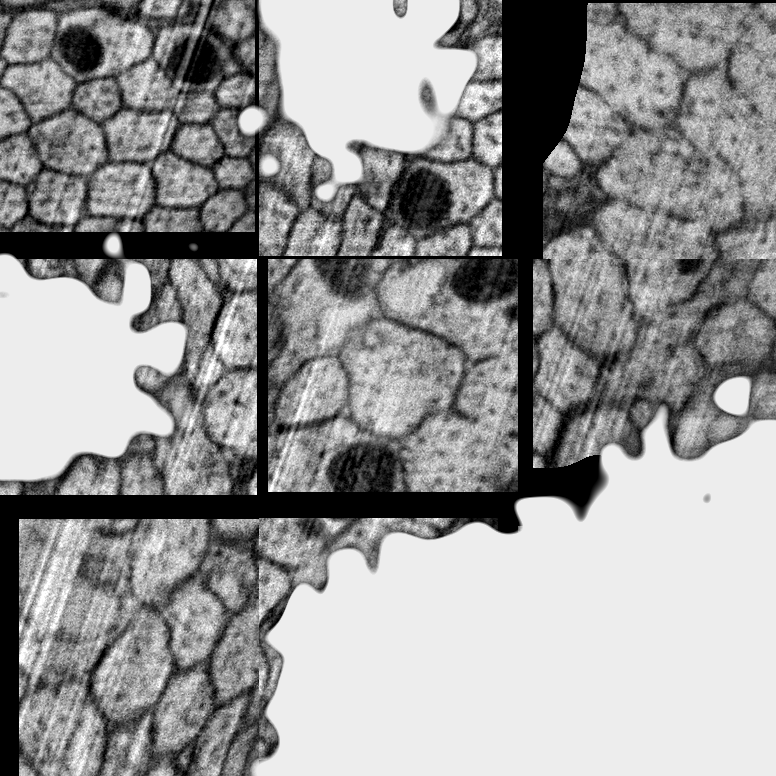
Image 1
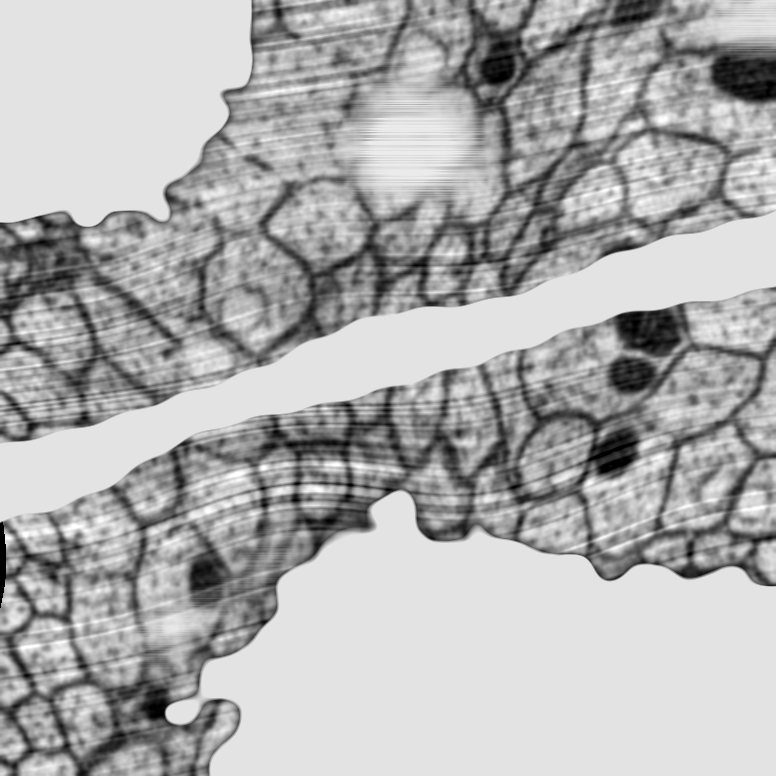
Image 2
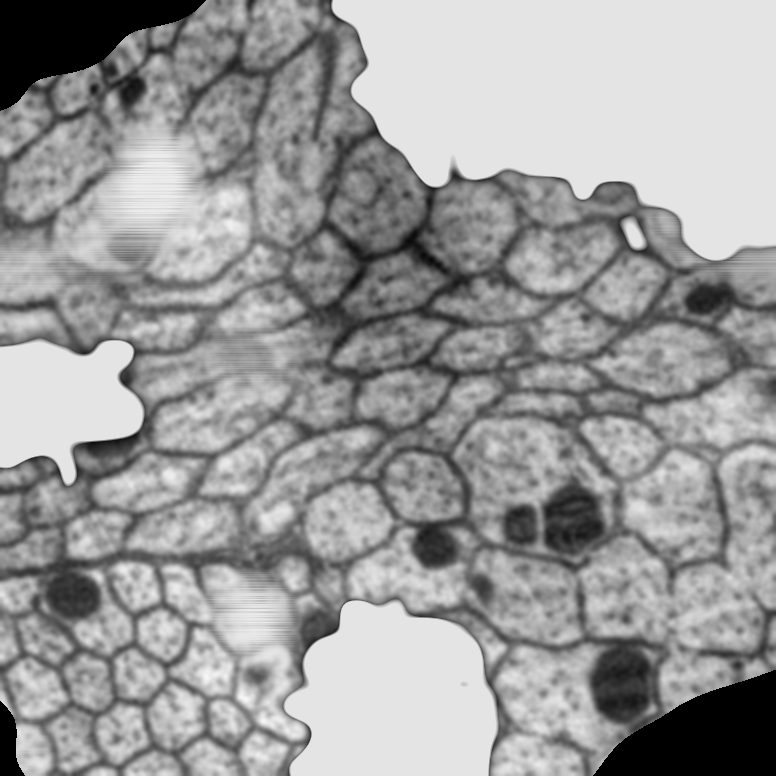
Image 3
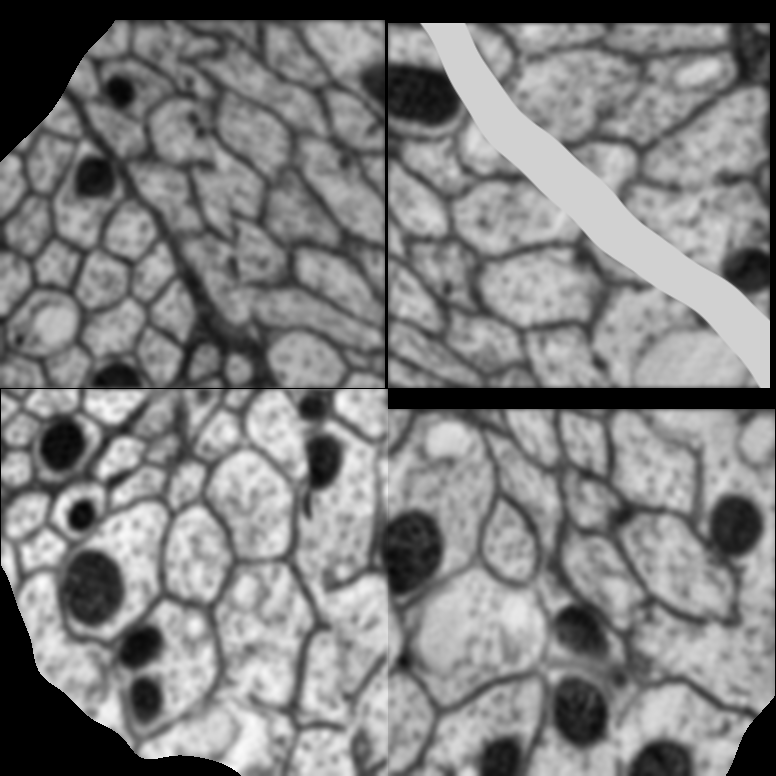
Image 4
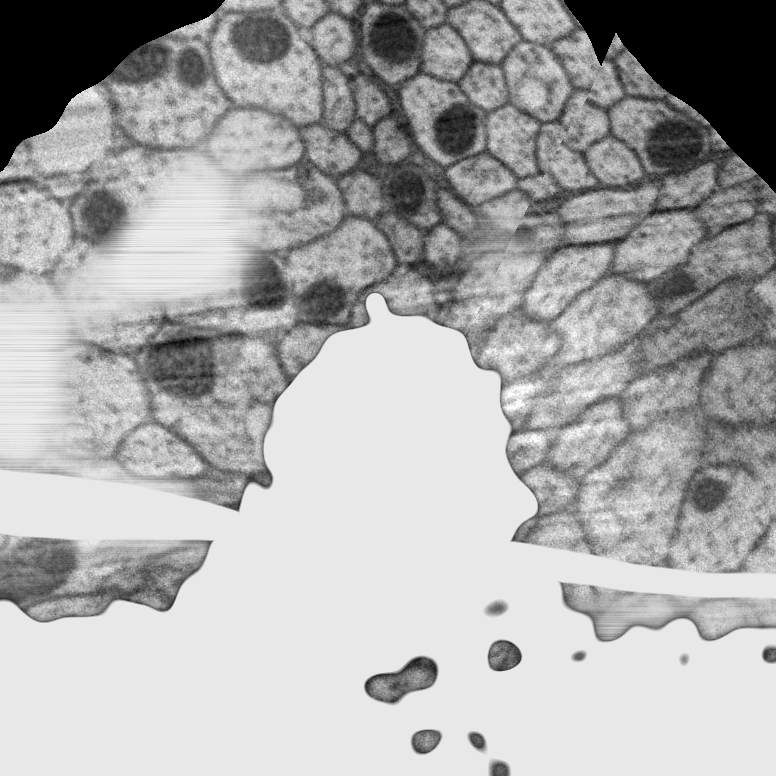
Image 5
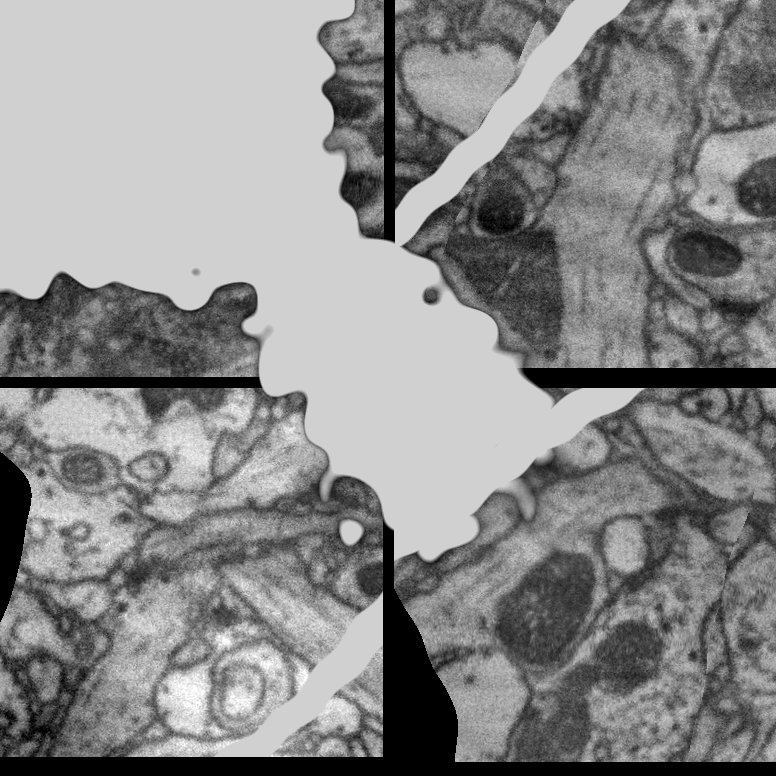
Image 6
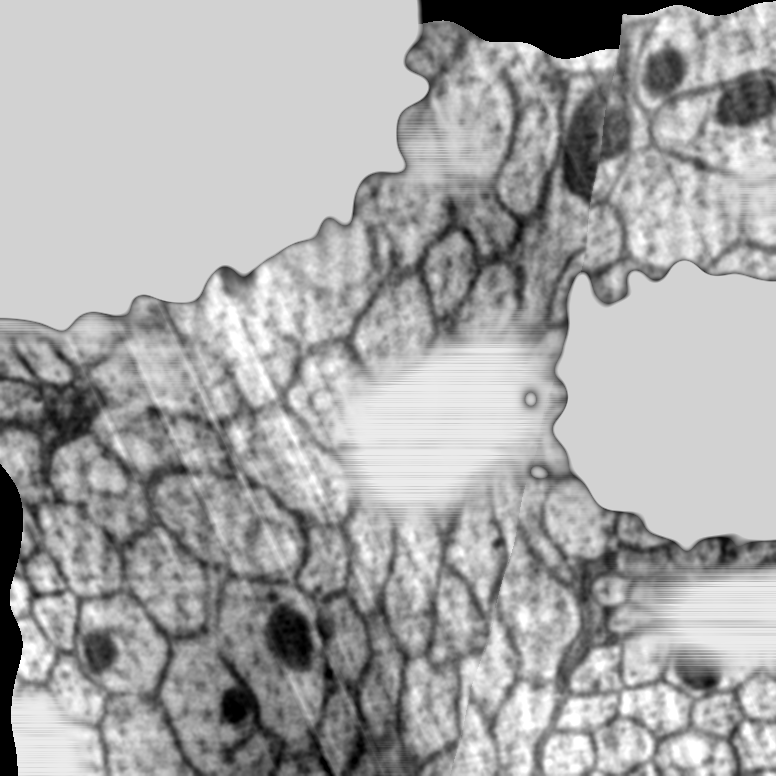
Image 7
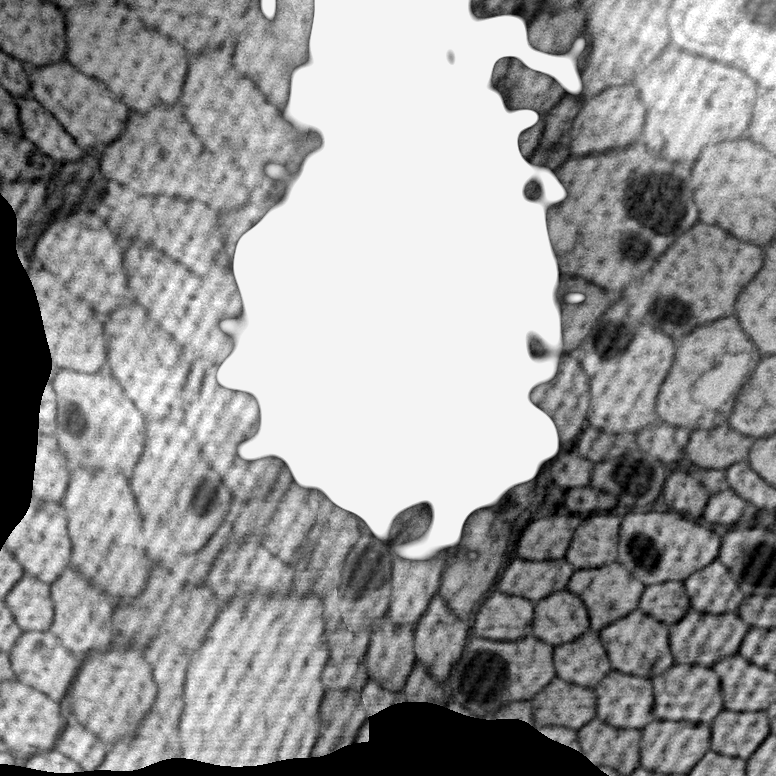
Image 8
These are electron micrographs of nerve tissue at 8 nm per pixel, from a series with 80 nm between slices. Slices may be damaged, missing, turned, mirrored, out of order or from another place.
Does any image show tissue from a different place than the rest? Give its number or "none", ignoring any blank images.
6

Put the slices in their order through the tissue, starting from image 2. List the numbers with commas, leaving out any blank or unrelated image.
2, 3, 8, 1, 5, 7, 4

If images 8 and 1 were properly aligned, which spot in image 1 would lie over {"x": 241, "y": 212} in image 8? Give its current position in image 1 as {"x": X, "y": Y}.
{"x": 737, "y": 222}

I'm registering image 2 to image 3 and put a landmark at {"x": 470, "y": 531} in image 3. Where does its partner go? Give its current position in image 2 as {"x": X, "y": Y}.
{"x": 614, "y": 421}

